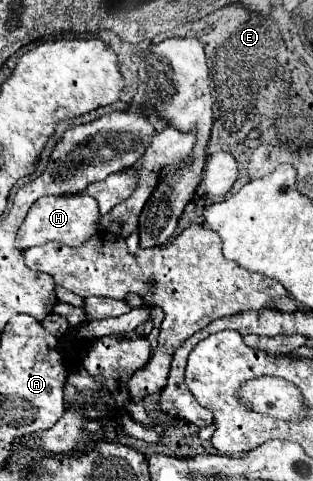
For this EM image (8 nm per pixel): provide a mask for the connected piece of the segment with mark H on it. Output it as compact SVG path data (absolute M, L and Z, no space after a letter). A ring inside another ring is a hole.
M70 195L70 197L42 197L32 205L28 211L28 217L24 219L18 237L16 247L28 249L32 245L40 245L46 241L60 241L64 245L82 245L86 239L90 239L98 231L98 205L88 195Z

